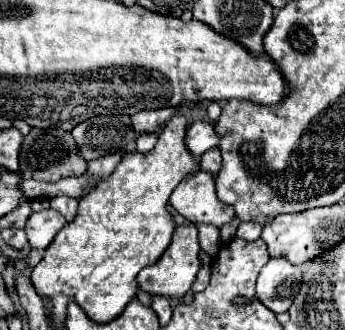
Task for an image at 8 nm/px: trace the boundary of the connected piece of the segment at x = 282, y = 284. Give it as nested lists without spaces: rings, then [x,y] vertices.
[[[274,257],[258,275],[256,299],[274,313],[284,313],[290,309],[300,283],[302,273],[288,259]]]

